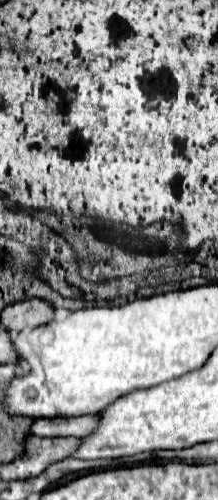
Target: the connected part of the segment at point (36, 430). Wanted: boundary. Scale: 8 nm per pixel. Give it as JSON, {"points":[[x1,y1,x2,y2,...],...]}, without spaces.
{"points":[[95,416,81,418,45,418,35,420,29,428,29,436,85,436,95,426]]}

